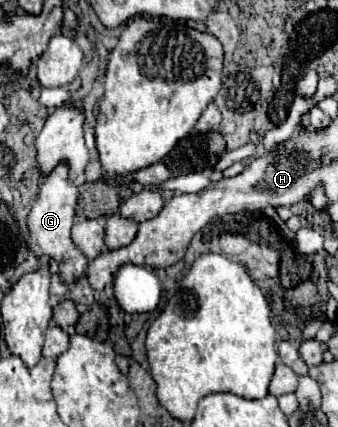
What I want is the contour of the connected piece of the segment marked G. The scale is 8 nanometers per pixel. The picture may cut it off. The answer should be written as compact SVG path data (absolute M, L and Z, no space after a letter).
M61 161L43 181L37 201L33 203L29 215L27 215L27 225L29 225L29 233L31 233L31 251L35 251L37 255L49 255L51 259L55 259L59 263L59 275L65 283L73 283L77 279L81 279L85 267L87 267L87 257L75 247L75 243L71 241L71 225L73 225L73 217L75 217L75 205L79 199L79 189L73 181L69 181L69 165L65 161Z

